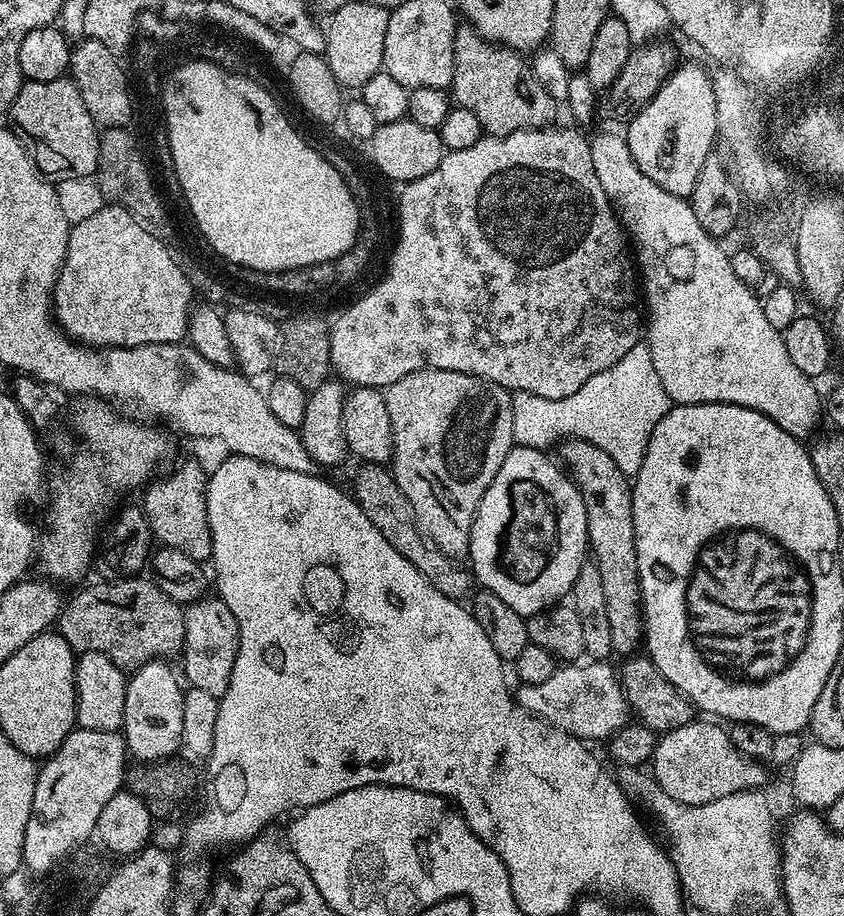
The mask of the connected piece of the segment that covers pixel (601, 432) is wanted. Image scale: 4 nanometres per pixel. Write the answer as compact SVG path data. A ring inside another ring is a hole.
M637 342L614 366L594 374L574 394L570 394L564 400L541 400L530 399L528 393L517 392L511 397L512 401L512 438L517 445L529 444L529 449L540 450L543 444L557 443L556 435L560 438L571 438L573 440L585 440L598 450L606 450L610 458L624 471L624 475L635 477L636 471L644 461L644 451L648 445L648 435L654 430L654 426L665 416L670 407L670 401L662 382L658 378L658 370L654 370L654 362L650 358L650 350L647 343ZM528 420L534 427L540 428L537 432L528 429Z

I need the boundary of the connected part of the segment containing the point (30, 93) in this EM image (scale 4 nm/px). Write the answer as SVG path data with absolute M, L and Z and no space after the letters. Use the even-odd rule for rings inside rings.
M25 80L12 103L11 116L11 127L24 141L24 149L47 179L53 182L82 179L97 171L101 133L90 110L86 110L86 102L75 80ZM31 136L36 140L30 140Z

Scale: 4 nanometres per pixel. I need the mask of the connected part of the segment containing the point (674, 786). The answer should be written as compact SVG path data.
M704 720L680 724L670 729L660 741L655 741L656 749L652 752L655 787L670 794L670 798L679 804L705 804L726 798L726 794L763 789L765 765L751 756L742 755L727 731L719 728L719 723Z

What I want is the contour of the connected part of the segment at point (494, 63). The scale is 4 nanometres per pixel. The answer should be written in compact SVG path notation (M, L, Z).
M471 23L459 25L454 34L454 74L450 85L450 96L459 107L470 110L478 118L481 129L490 136L509 136L527 128L547 128L556 116L558 102L538 82L532 73L529 61L514 48L507 48L499 42L481 36Z

